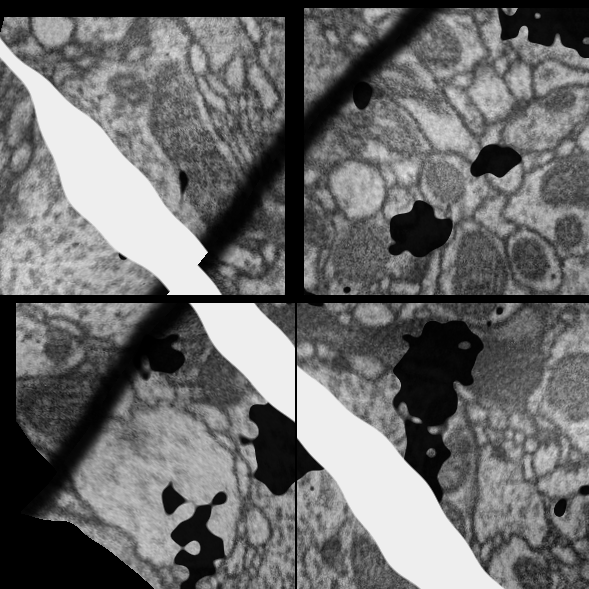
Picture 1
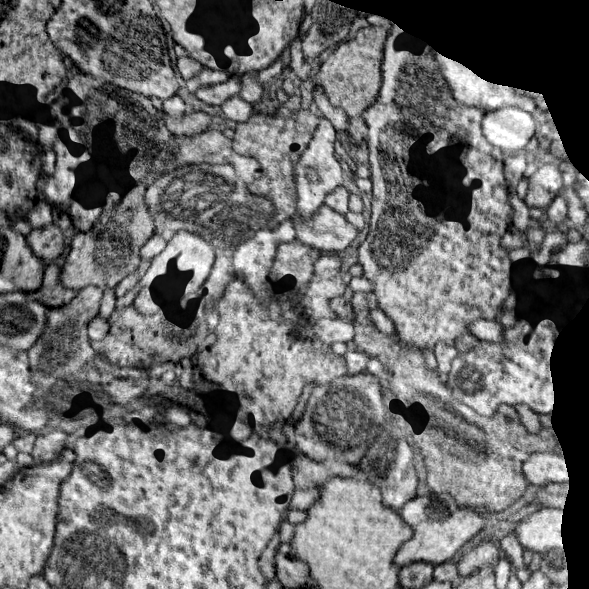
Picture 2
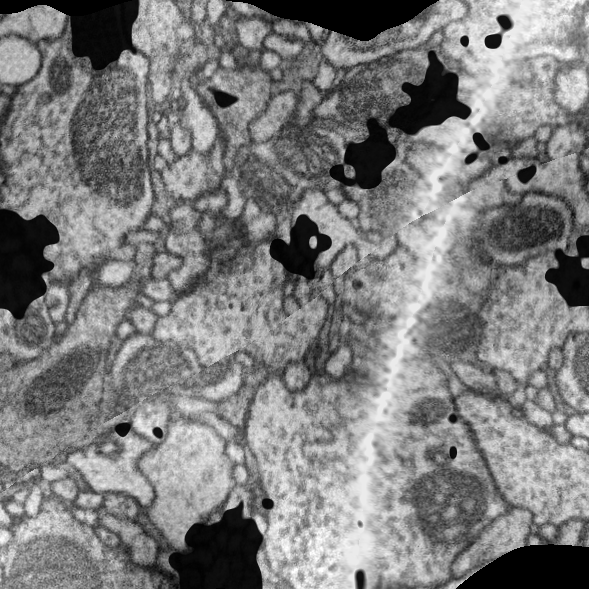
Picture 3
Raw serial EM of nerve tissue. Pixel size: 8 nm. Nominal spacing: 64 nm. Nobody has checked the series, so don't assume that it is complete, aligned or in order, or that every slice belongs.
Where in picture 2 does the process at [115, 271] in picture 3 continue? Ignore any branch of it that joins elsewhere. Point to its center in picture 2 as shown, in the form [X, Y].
[379, 317]

